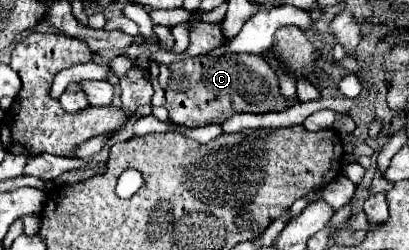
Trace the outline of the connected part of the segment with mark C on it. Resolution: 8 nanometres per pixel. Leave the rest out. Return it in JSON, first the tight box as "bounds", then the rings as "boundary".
{"bounds":[165,46,299,128],"boundary":[[[219,46],[205,56],[171,62],[167,64],[167,68],[169,68],[169,82],[165,86],[165,108],[169,112],[169,120],[185,128],[223,124],[233,114],[241,114],[241,112],[253,112],[253,114],[281,112],[299,102],[297,98],[285,98],[281,94],[279,78],[275,70],[267,64],[265,56],[261,54],[231,54],[231,52],[225,52],[225,46]]]}

